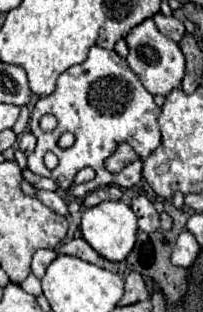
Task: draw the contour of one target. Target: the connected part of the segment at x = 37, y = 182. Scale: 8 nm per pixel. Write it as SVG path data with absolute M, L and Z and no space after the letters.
M28 168L22 170L22 176L24 176L24 180L28 180L28 182L30 182L34 188L38 188L38 190L58 190L58 186L56 186L54 180L44 178L44 176L38 176L38 174L30 172Z

